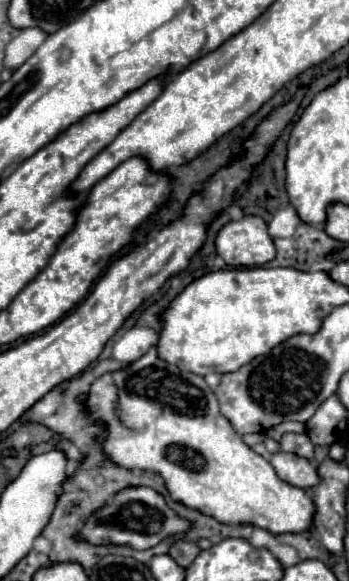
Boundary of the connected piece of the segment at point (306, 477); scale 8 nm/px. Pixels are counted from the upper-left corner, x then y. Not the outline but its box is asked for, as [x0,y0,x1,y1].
[270,452,320,488]

